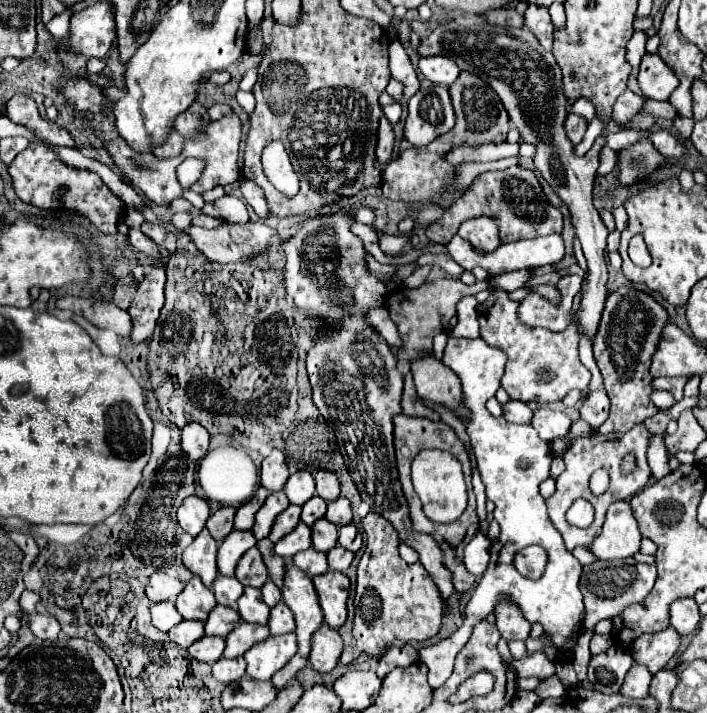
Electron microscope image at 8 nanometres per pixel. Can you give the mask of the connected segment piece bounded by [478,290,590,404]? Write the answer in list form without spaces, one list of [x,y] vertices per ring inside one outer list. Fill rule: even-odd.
[[[504,290],[494,294],[478,306],[480,314],[480,336],[490,344],[506,352],[508,362],[502,376],[502,388],[510,398],[522,402],[552,404],[560,402],[570,390],[586,390],[590,372],[578,358],[578,330],[570,324],[564,332],[552,332],[547,328],[528,328],[516,318],[518,302],[510,300]]]

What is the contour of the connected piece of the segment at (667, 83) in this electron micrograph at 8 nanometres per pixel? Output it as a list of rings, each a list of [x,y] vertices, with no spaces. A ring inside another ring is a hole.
[[[644,54],[638,72],[638,86],[646,98],[668,100],[672,90],[678,86],[678,78],[662,62],[658,54]]]

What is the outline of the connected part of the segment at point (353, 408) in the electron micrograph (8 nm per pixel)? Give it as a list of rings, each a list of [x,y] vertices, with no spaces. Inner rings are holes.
[[[346,208],[328,216],[308,218],[300,224],[298,232],[288,238],[288,242],[280,242],[286,256],[286,294],[304,314],[326,314],[330,320],[344,320],[340,330],[326,330],[326,334],[322,334],[322,338],[308,350],[306,370],[314,392],[314,404],[326,422],[336,428],[336,442],[360,496],[370,502],[374,512],[394,524],[402,542],[420,554],[420,564],[432,574],[442,598],[446,600],[454,592],[454,586],[452,574],[444,570],[444,552],[434,538],[412,530],[408,502],[398,480],[392,444],[392,416],[402,412],[400,400],[404,376],[398,372],[396,358],[386,340],[364,322],[368,308],[382,306],[388,290],[364,266],[362,242],[350,232],[350,224],[356,220],[354,216],[356,210]]]

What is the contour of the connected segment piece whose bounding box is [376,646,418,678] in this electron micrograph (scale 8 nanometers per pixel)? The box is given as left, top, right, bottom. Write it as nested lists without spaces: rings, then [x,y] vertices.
[[[392,646],[384,656],[380,656],[378,660],[378,668],[376,668],[376,674],[380,678],[384,678],[390,670],[398,668],[398,666],[408,666],[416,660],[416,648],[414,646]]]

